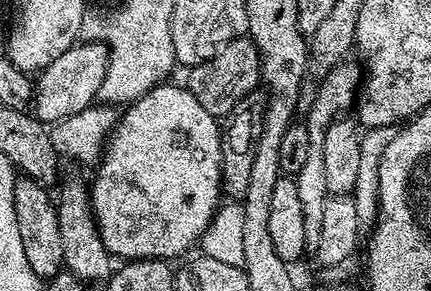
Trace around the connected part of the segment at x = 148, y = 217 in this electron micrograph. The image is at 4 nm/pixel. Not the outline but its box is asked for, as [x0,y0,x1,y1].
[90,84,222,262]

